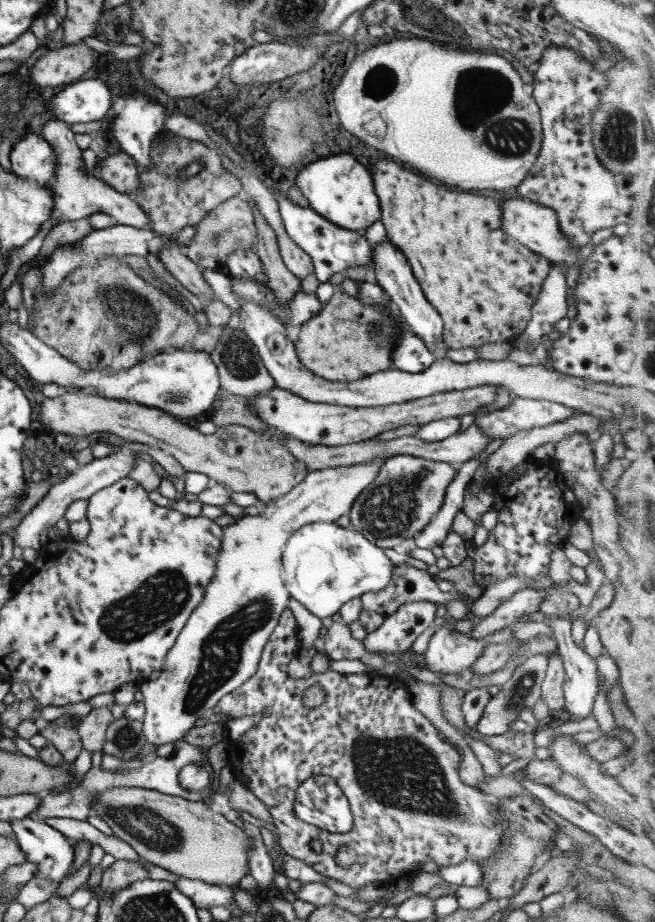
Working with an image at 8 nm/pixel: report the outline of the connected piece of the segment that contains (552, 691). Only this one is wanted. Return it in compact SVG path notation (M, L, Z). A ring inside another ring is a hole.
M549 655L546 671L540 684L540 698L549 711L559 710L564 706L562 684L564 681L564 668L559 655Z

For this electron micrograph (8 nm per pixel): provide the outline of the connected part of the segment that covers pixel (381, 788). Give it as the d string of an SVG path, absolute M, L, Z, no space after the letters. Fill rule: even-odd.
M286 608L281 612L275 629L271 631L271 634L261 651L260 659L253 676L250 676L241 686L234 688L231 692L222 696L212 708L213 712L228 714L231 719L243 718L243 716L251 716L251 714L257 714L259 712L262 714L262 718L259 722L253 724L253 726L247 729L246 732L241 734L236 740L226 740L226 764L230 765L231 772L237 773L237 778L244 783L244 787L246 789L248 788L248 790L253 793L253 796L256 796L265 805L267 812L270 813L273 826L277 830L278 846L282 849L282 853L303 862L313 871L318 872L319 875L331 878L337 883L342 883L355 889L361 888L372 882L381 882L383 880L390 882L395 878L404 877L404 875L409 876L410 873L405 872L407 871L407 868L411 868L409 871L413 871L421 866L421 864L415 863L433 862L438 868L443 866L455 866L455 864L459 864L464 860L471 860L471 862L476 862L479 865L487 864L487 860L491 860L491 858L499 852L499 846L501 846L505 840L509 840L509 821L507 821L507 818L502 817L503 813L501 813L500 808L498 808L498 803L492 804L483 801L481 796L484 794L479 791L477 787L463 784L462 781L458 779L457 764L459 764L460 751L456 747L449 745L449 743L445 743L439 731L437 731L437 728L433 727L433 725L429 723L429 720L412 705L411 694L405 684L394 677L369 678L365 672L359 674L339 674L338 672L333 672L333 670L327 670L319 674L309 672L309 674L302 679L295 680L287 674L286 666L300 649L301 646L299 644L293 612ZM314 683L322 686L324 700L319 706L308 708L301 705L301 696L303 690L309 688L309 686ZM314 774L330 776L335 781L335 784L339 786L341 792L346 796L352 817L352 828L348 832L331 834L325 830L317 829L311 824L299 822L296 820L295 816L293 816L293 803L296 788L299 786L300 782L303 782L303 780ZM311 840L317 840L321 843L321 852L319 852L319 854L315 854L315 852L309 848ZM339 847L347 847L347 849L355 855L355 862L353 862L349 868L341 868L341 866L335 864L335 853L337 853Z

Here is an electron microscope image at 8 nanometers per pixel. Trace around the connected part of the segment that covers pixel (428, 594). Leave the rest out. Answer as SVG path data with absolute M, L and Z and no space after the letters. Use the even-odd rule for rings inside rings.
M407 563L395 565L392 568L389 582L380 591L369 591L358 596L362 608L367 609L384 618L390 616L397 607L404 602L426 600L444 604L451 598L459 598L470 606L472 600L454 590L441 592L432 578L432 570L420 570Z

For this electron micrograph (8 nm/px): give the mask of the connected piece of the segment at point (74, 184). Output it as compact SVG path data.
M51 116L43 125L41 137L52 148L56 165L51 182L45 183L52 192L50 217L60 223L89 217L95 212L103 212L113 218L115 224L147 229L148 218L131 196L121 194L93 174L86 173L82 167L81 149L75 144L74 134L64 122Z

